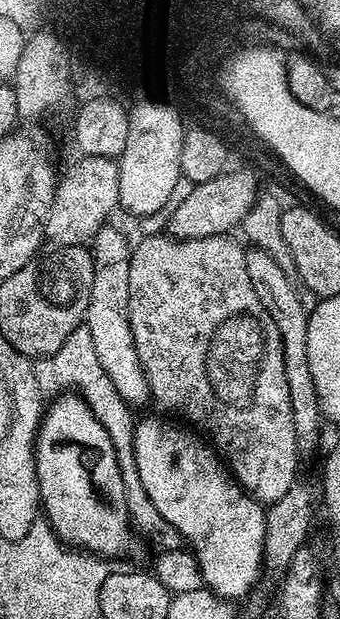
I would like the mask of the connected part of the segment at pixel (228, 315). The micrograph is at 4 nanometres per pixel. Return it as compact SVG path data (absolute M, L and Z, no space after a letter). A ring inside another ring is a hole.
M164 235L149 236L138 244L136 241L135 247L129 253L129 321L131 334L135 338L135 350L139 350L139 362L143 362L143 370L147 374L149 395L154 401L158 400L167 411L174 412L169 414L174 417L182 416L182 418L177 417L182 421L190 420L185 422L204 433L208 443L216 449L227 465L233 479L254 500L268 506L283 498L283 494L287 494L287 490L291 490L291 486L298 479L299 453L295 442L295 422L291 422L291 398L287 390L287 374L283 366L283 342L279 338L279 330L275 330L275 322L271 322L271 314L267 314L263 302L259 302L259 294L255 294L251 286L251 278L247 278L246 251L235 241L229 240L233 238L223 235L174 240L172 235Z

